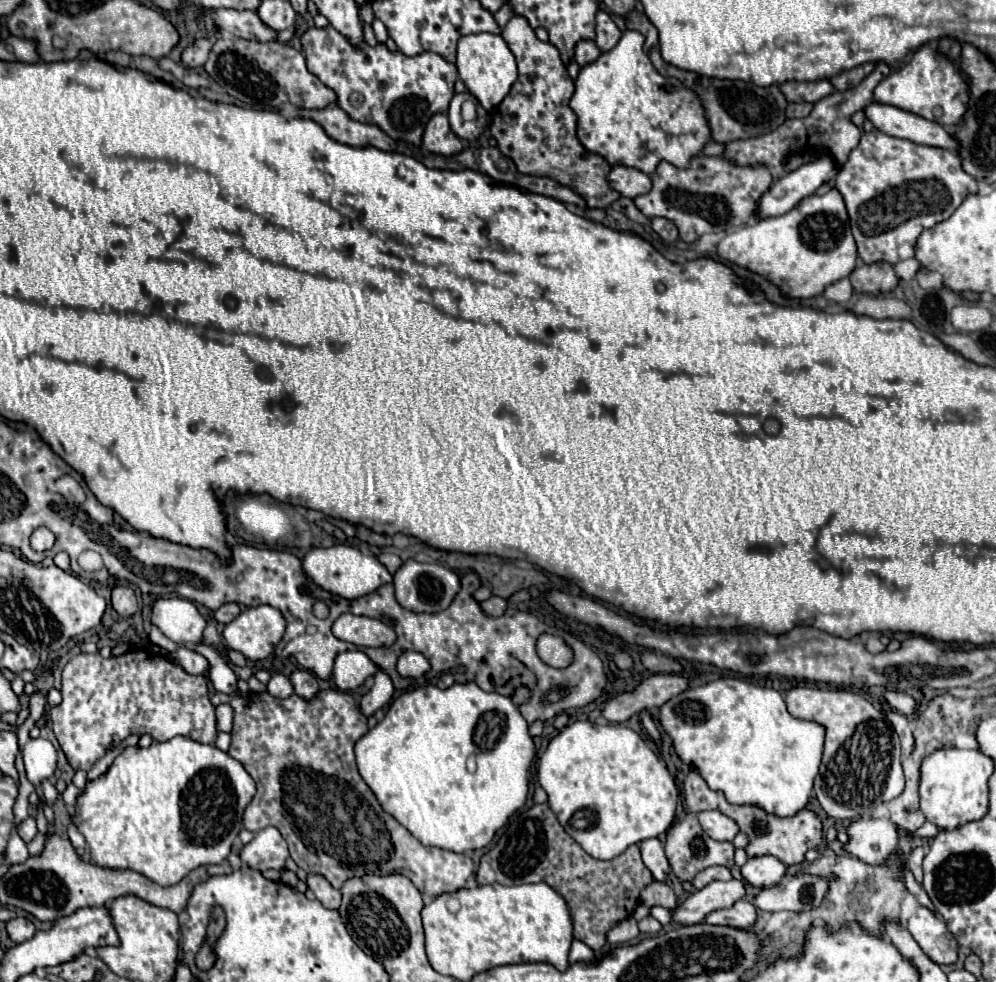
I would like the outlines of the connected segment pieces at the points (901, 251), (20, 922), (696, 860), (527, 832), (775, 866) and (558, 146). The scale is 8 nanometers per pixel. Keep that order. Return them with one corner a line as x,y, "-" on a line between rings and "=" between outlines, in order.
880,130
864,132
860,144
850,152
848,162
838,170
836,188
842,194
848,214
852,234
858,244
858,256
866,262
890,262
896,264
900,260
908,260
916,252
916,240
922,230
936,226
938,222
946,220
966,196
976,194
976,180
966,174
960,166
960,158
948,148
934,148
934,146
920,146
910,140
888,136
=
18,916
18,918
12,918
12,920
6,922
6,932
8,932
8,936
10,936
12,942
20,944
20,942
30,940
34,936
36,928
34,928
34,924
30,920
=
686,814
680,822
674,822
668,830
668,840
666,840
666,858
672,866
672,872
680,878
680,880
692,880
700,870
708,868
708,866
726,866
732,868
734,866
734,846
732,842
718,842
712,840
702,828
700,822
696,818
696,814
=
534,804
530,810
512,818
494,848
480,858
476,872
478,884
500,882
504,886
512,886
546,882
566,900
572,916
574,938
582,940
596,952
606,944
606,932
634,912
638,904
636,896
640,896
640,890
652,880
654,878
644,866
636,844
614,860
596,860
564,832
548,804
=
760,856
760,858
750,858
740,868
740,874
748,886
770,888
784,878
786,868
788,866
782,864
780,860
776,860
774,856
=
514,14
504,26
502,36
516,58
518,78
492,112
494,122
490,132
496,138
500,152
516,164
520,174
548,176
558,184
580,192
588,208
608,208
620,198
620,192
608,184
612,166
600,154
588,152
576,138
576,114
568,106
574,94
574,82
560,60
560,52
556,52
550,42
540,42
524,16

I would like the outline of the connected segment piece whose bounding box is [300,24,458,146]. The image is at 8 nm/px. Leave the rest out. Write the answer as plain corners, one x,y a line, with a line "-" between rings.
330,24
326,28
308,28
300,36
300,44
308,70
336,92
336,104
352,120
378,126
392,140
420,146
424,126
432,118
430,114
446,112
454,96
458,70
436,52
406,56
400,50
390,52
380,42
376,46
368,46
366,42
354,46

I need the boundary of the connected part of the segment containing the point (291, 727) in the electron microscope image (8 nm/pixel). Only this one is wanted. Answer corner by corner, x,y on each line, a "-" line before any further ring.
328,688
328,690
320,690
312,700
304,700
296,694
292,694
290,698
274,698
270,696
268,692
264,694
250,694
248,700
244,700
240,694
236,696
228,696
228,694
214,694
212,696
212,704
218,706
218,704
230,704
234,708
234,728
232,728
232,746
228,750
228,754
236,760
240,760
246,768
246,772
254,778
254,782
258,784
258,792
254,796
254,800
248,804
246,812
244,812
244,826
250,830
250,832
256,832
256,830
262,830
266,826
276,826
280,830
280,834
284,836
284,840
288,842
288,848
290,848
290,856
292,860
304,868
306,872
318,872
322,874
334,888
340,888
348,878
354,878
354,876
364,876
368,872
372,874
394,874
394,872
404,872
404,876
408,876
414,886
422,892
422,894
428,894
428,896
440,896
444,892
456,892
460,888
464,888
468,876
474,874
474,862
468,854
456,854
456,852
450,852
450,850
442,850
442,848
428,848
428,846
422,846
402,824
398,824
390,814
386,814
380,806
380,802
376,800
374,792
368,788
368,784
362,780
362,776
358,774
356,770
356,762
354,762
354,744
356,740
360,740
366,732
368,732
368,724
366,724
366,716
358,710
358,704
354,702
354,698
348,694
348,692
340,692
340,690
334,690
334,688

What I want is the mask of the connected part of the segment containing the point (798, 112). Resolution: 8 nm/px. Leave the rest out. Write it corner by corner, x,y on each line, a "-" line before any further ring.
798,102
798,104
788,104
786,108
786,118
804,118
810,114
814,106
808,102

